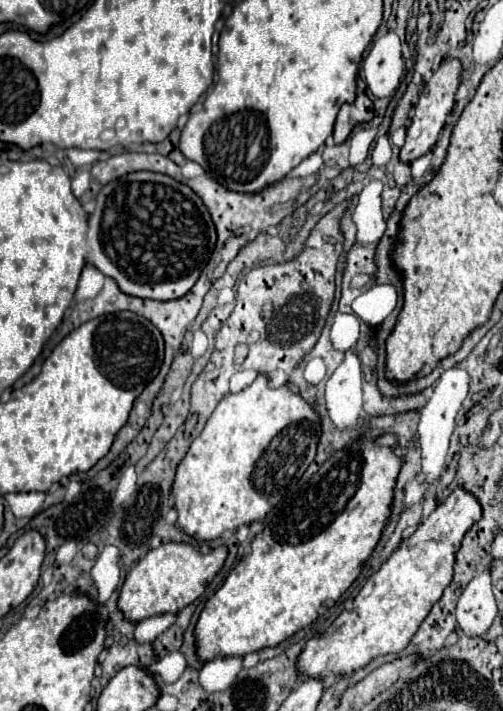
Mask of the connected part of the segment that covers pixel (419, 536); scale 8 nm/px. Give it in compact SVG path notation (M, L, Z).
M460 487L452 491L452 495L440 503L422 525L418 525L414 535L366 581L352 603L354 607L344 609L324 633L312 637L304 645L296 661L298 675L308 675L312 679L324 679L330 671L334 675L350 675L378 655L400 653L406 649L432 605L452 581L454 555L460 549L464 533L480 519L480 515L482 507L476 503L474 495L468 495Z

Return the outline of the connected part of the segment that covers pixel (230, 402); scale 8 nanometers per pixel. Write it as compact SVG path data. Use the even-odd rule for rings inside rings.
M258 375L256 381L240 393L226 395L176 467L172 483L174 509L178 511L176 525L196 541L212 541L224 531L236 531L240 525L264 521L270 509L276 507L276 503L292 485L296 485L306 467L314 461L320 431L320 417L312 405L308 405L298 393L290 393L286 385L270 389L264 375Z

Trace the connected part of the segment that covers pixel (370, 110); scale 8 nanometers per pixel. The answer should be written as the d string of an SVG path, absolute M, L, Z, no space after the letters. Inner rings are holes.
M358 93L354 103L344 103L338 111L336 125L334 125L334 141L344 143L354 125L362 121L370 121L374 117L374 105L366 97L366 93Z

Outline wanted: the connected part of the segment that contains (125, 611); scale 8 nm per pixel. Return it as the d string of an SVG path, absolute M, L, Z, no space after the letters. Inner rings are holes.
M162 543L160 547L150 549L128 571L118 595L118 609L130 623L138 623L152 615L178 613L204 593L206 585L222 569L226 555L228 555L226 547L216 547L214 551L202 555L196 547L186 543Z

